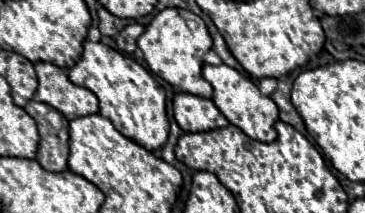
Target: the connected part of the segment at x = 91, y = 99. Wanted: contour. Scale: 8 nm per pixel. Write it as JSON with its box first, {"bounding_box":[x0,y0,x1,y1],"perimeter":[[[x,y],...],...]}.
{"bounding_box":[34,63,98,121],"perimeter":[[[36,63],[38,89],[34,99],[58,109],[68,121],[98,113],[98,99],[92,91],[74,85],[66,71],[52,63]]]}

